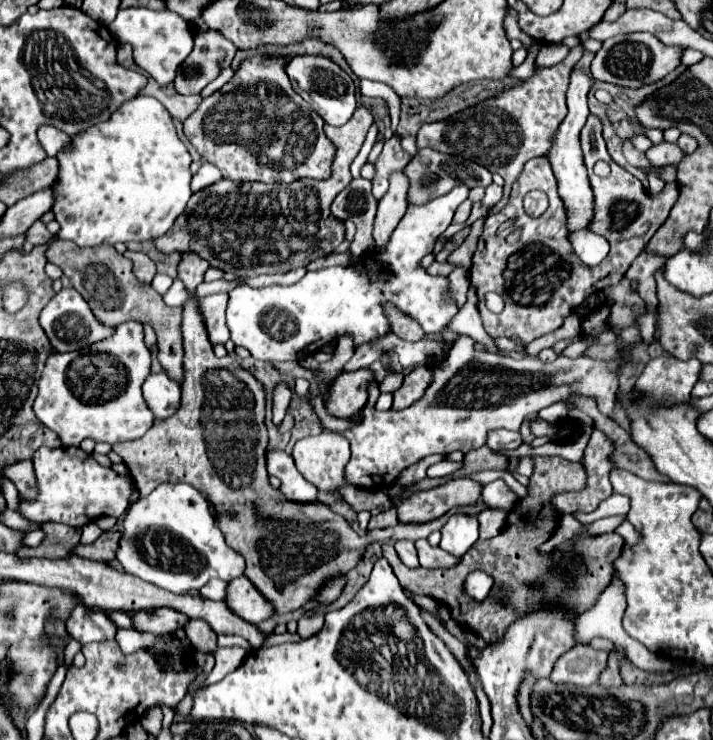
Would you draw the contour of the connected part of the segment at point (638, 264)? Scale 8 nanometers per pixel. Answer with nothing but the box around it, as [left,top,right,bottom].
[625,251,665,311]

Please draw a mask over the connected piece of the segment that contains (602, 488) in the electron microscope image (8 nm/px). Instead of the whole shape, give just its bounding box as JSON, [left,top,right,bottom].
[553,431,613,515]

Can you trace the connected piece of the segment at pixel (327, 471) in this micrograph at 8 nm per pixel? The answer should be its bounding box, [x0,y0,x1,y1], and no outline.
[293,431,351,493]

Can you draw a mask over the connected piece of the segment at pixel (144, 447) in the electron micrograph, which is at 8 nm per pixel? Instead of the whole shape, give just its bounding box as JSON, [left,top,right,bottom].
[113,251,389,615]

